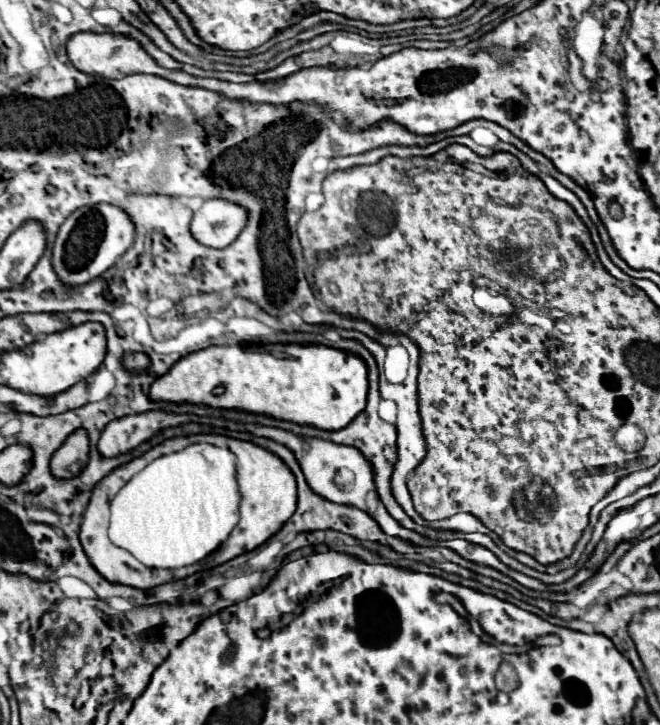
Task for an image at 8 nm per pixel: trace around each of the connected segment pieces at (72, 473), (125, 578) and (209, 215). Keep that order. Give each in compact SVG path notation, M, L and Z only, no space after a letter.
M78 429L52 455L50 471L56 479L72 479L82 473L86 463L88 463L88 437L84 429Z
M84 511L84 519L82 519L82 527L80 527L80 543L82 543L82 549L86 553L86 557L90 559L92 567L110 583L120 583L120 585L128 585L128 587L136 587L136 589L152 589L152 587L158 587L162 583L172 583L172 581L178 581L178 579L184 579L184 577L190 577L194 575L196 571L204 571L204 569L210 569L210 561L200 561L198 565L190 565L190 567L184 567L184 569L178 569L178 571L168 571L168 569L150 569L146 565L142 565L138 559L134 559L128 551L116 547L110 543L108 539L108 513L110 511Z
M208 199L194 211L190 233L198 243L214 249L228 247L246 225L246 211L224 199Z

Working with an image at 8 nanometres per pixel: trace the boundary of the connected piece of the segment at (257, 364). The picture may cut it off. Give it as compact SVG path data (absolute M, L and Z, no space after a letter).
M267 344L256 350L252 348L244 349L242 345L212 345L206 349L200 349L196 353L190 353L186 357L182 357L166 375L158 377L152 387L150 387L150 399L154 401L170 401L170 403L194 403L194 405L206 405L206 407L216 407L216 409L236 409L236 411L248 411L248 413L258 413L258 415L266 415L266 417L274 417L280 421L292 421L298 425L310 425L316 429L324 429L324 431L338 431L346 425L352 423L352 419L364 411L366 407L366 393L368 393L368 369L364 365L362 359L358 359L356 355L348 355L344 351L338 349L330 349L330 347L320 347L320 345L298 345L298 344Z

